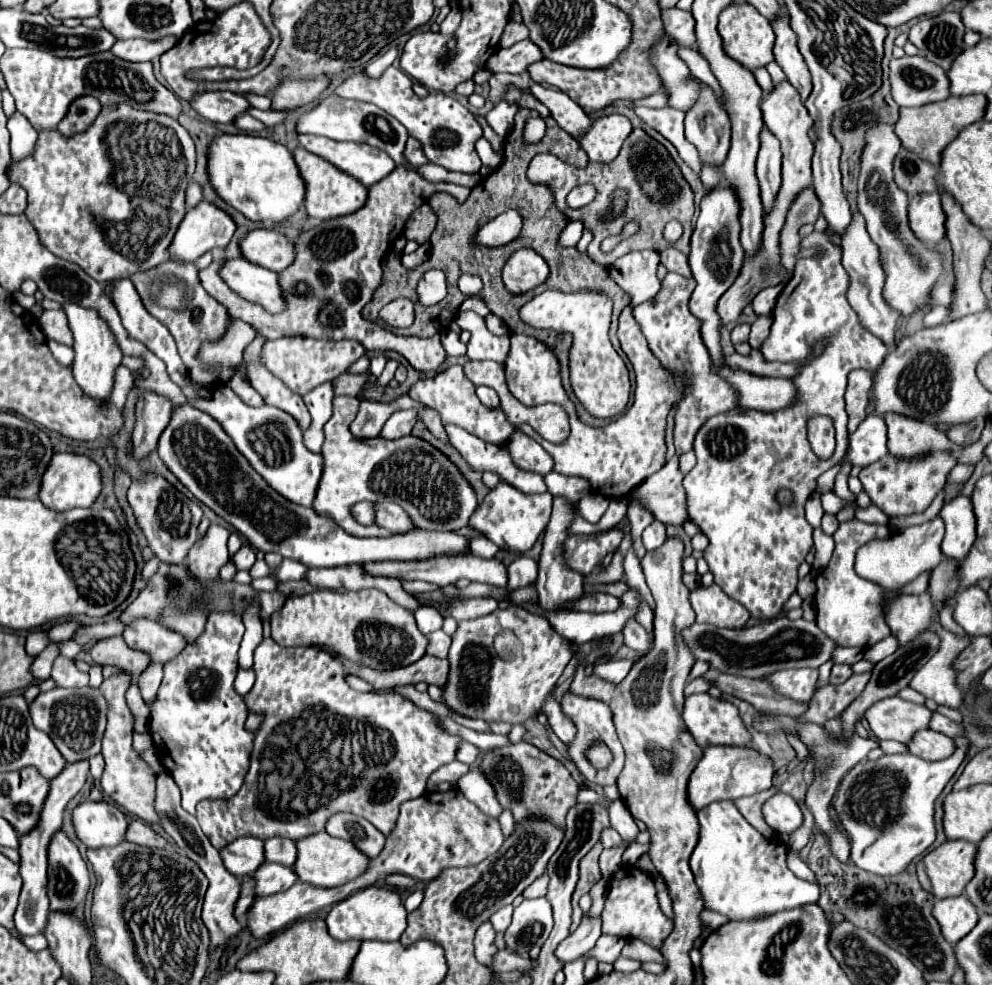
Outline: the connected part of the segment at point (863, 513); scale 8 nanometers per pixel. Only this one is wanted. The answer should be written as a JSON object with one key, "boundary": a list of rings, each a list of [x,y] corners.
{"boundary":[[[870,505],[868,509],[858,509],[856,519],[864,523],[878,523],[878,525],[888,525],[890,521],[890,517],[884,511],[880,511],[876,505]]]}

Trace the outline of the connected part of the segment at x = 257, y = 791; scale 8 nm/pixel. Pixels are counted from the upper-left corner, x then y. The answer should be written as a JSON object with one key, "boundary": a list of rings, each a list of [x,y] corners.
{"boundary":[[[264,639],[256,651],[254,651],[254,673],[256,673],[256,681],[252,685],[252,689],[244,695],[244,703],[248,707],[248,713],[256,713],[262,715],[262,725],[256,729],[254,733],[254,749],[250,755],[250,769],[244,777],[244,789],[240,787],[240,791],[230,797],[230,799],[204,799],[202,803],[198,803],[196,807],[196,817],[198,823],[204,831],[204,835],[210,839],[210,843],[216,849],[226,847],[228,843],[232,843],[238,837],[258,837],[258,839],[270,839],[270,837],[288,837],[288,839],[302,839],[308,835],[314,835],[318,831],[324,829],[324,823],[330,815],[338,813],[338,811],[346,811],[346,813],[354,813],[360,815],[364,819],[368,819],[380,833],[390,835],[390,831],[394,829],[396,817],[398,817],[398,807],[402,801],[420,797],[424,793],[424,785],[426,779],[442,765],[454,761],[456,755],[456,747],[460,743],[460,739],[454,739],[452,735],[446,735],[438,723],[434,723],[436,715],[416,707],[410,699],[406,699],[404,695],[376,695],[376,693],[358,693],[354,689],[350,689],[344,683],[344,671],[342,671],[342,663],[338,663],[334,657],[330,657],[324,651],[318,651],[318,647],[282,647],[278,643],[274,643],[274,639]]]}

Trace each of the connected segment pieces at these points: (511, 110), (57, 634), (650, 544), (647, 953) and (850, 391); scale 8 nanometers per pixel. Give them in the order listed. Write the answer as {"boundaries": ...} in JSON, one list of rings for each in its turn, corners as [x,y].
{"boundaries":[[[[500,101],[488,115],[486,115],[486,123],[496,131],[496,135],[500,135],[502,139],[508,135],[508,131],[514,127],[514,115],[516,115],[518,107],[508,103],[508,101]]],[[[58,623],[58,625],[54,625],[52,629],[50,629],[50,643],[60,643],[60,641],[64,641],[64,639],[70,639],[72,635],[74,635],[74,631],[76,631],[76,627],[78,627],[78,623]]],[[[654,521],[650,523],[644,533],[642,533],[642,543],[646,547],[646,551],[652,551],[652,549],[658,549],[662,545],[662,539],[666,539],[666,527],[664,523],[660,521]]],[[[630,939],[626,943],[626,947],[622,949],[622,955],[630,957],[630,959],[638,959],[638,961],[654,961],[654,963],[664,963],[666,965],[666,959],[664,959],[662,951],[658,951],[656,947],[648,945],[640,939]]],[[[854,369],[848,375],[848,387],[846,387],[846,413],[850,417],[848,421],[848,433],[854,433],[858,423],[866,417],[866,409],[870,405],[870,371]]]]}

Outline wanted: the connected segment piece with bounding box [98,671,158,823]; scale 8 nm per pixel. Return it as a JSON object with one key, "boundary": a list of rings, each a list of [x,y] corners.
{"boundary":[[[120,671],[108,679],[102,681],[102,685],[98,687],[104,695],[104,699],[108,701],[108,713],[106,713],[106,731],[102,737],[102,757],[106,761],[106,769],[104,775],[100,779],[102,791],[104,795],[108,795],[114,803],[118,803],[120,807],[124,807],[128,813],[134,813],[136,817],[140,817],[142,821],[148,823],[158,823],[158,813],[154,811],[154,783],[156,783],[156,775],[154,771],[138,757],[138,751],[132,749],[132,725],[134,725],[134,717],[126,705],[124,693],[130,687],[130,673],[128,671]]]}

